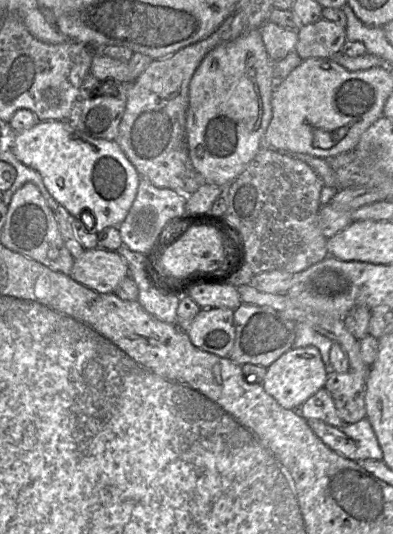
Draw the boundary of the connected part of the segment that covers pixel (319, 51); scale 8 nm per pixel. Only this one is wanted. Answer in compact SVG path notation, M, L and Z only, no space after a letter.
M319 19L317 22L300 26L295 52L302 60L308 58L332 58L341 53L347 41L346 29L335 22Z

